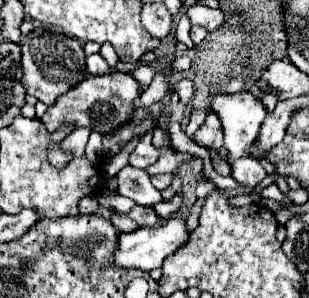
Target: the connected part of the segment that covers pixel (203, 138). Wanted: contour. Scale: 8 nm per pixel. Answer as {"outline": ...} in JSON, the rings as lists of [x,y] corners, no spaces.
{"outline":[[[208,113],[204,125],[196,131],[194,141],[202,147],[212,147],[212,149],[220,149],[222,147],[222,123],[218,121],[216,113]]]}

